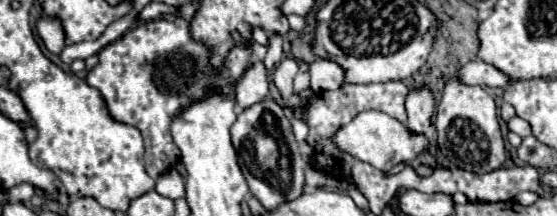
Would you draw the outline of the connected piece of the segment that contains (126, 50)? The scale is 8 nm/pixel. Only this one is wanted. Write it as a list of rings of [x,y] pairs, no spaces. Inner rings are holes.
[[[179,17],[173,21],[153,19],[139,21],[139,25],[131,27],[121,39],[103,47],[99,51],[99,63],[87,73],[87,83],[99,89],[109,115],[115,121],[133,125],[141,131],[145,141],[145,169],[153,179],[159,179],[179,163],[177,145],[169,137],[169,121],[173,119],[173,113],[177,113],[181,105],[193,101],[193,97],[201,97],[209,87],[219,87],[229,93],[229,85],[249,63],[253,63],[251,49],[245,47],[233,49],[229,65],[221,71],[209,69],[207,57],[209,49],[205,49],[205,45],[189,41],[187,21]]]

